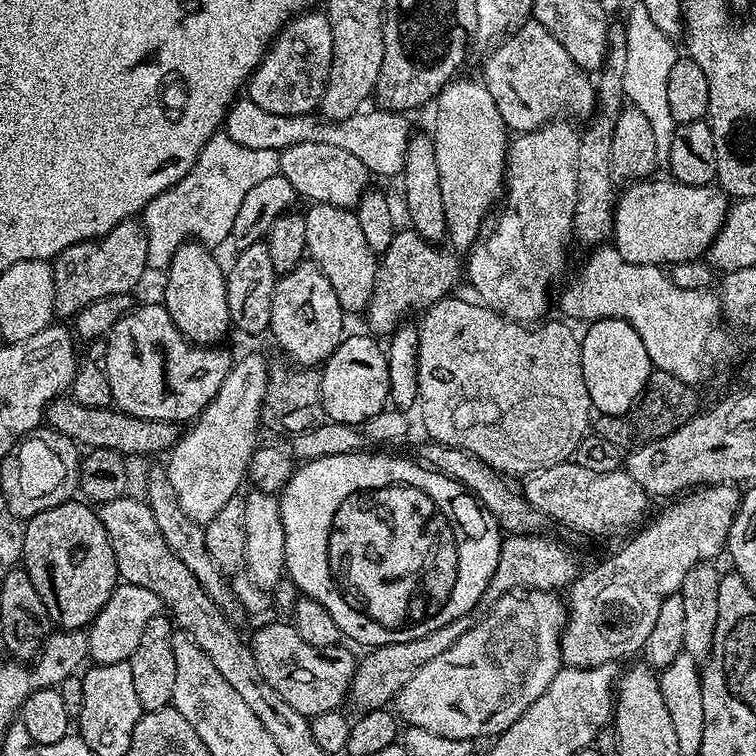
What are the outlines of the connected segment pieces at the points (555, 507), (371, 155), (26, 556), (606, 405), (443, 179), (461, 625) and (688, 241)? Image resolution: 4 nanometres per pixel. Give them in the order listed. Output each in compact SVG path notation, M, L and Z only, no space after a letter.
M569 462L566 464L555 464L549 468L543 468L540 472L533 472L531 476L523 481L522 494L549 521L557 520L576 532L589 532L592 536L600 536L603 532L624 532L627 528L635 529L640 519L648 512L650 497L634 478L630 478L627 470L620 472L595 472L584 464Z
M240 98L229 107L222 125L223 131L238 146L250 146L254 150L274 150L283 152L285 148L302 142L326 142L330 146L339 146L365 164L369 173L376 176L399 177L404 171L404 155L408 140L414 135L414 128L408 125L409 117L404 114L375 110L355 112L345 120L331 121L319 114L307 116L287 116L270 114L262 110L253 100Z
M76 498L50 510L42 510L42 514L24 524L22 567L30 574L30 582L34 582L34 590L38 590L46 606L46 614L60 630L87 629L102 606L106 606L118 583L114 550L110 546L110 538L106 538L106 526L102 526L97 509L91 503Z
M618 318L593 320L580 336L582 378L586 378L586 390L592 399L592 407L606 416L621 416L642 394L648 376L653 372L646 346L638 338L638 330Z
M479 79L453 80L440 91L434 101L436 108L436 129L430 132L434 142L434 158L438 158L438 182L442 185L442 207L446 209L447 243L453 249L471 249L481 239L480 227L492 208L492 203L501 199L504 190L504 161L508 159L510 130L502 122L502 114L498 114L498 106L494 106L494 98L490 98L490 90Z
M463 616L438 630L430 630L430 634L422 638L414 638L410 642L381 644L365 651L368 653L365 654L364 660L362 656L352 679L350 700L353 700L360 710L383 709L387 705L384 703L387 700L389 703L396 693L400 692L402 686L410 682L410 678L414 678L414 674L418 674L418 670L422 670L426 662L430 662L430 658L438 658L442 650L450 650L450 646L454 646L454 642L458 642L458 638L462 638L462 634L466 634L469 627L469 617Z
M649 178L639 182L632 182L628 188L619 193L616 201L616 217L612 220L614 233L614 247L620 251L626 262L638 262L639 264L655 264L657 266L671 266L681 264L687 260L699 260L708 251L708 247L714 242L714 238L720 233L720 227L724 225L728 217L730 200L723 191L705 186L695 188L689 184L679 184L676 180L665 178L656 180Z

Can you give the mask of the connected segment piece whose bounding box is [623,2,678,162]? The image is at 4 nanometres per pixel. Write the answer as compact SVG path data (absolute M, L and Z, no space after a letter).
M633 3L628 12L628 24L623 25L626 34L626 72L624 74L624 94L627 103L633 108L642 110L654 129L654 146L656 147L657 161L667 161L670 154L670 142L674 138L676 123L674 114L670 114L670 106L666 94L666 81L670 79L670 70L674 70L674 62L678 52L673 37L662 34L650 14L646 14L646 6Z

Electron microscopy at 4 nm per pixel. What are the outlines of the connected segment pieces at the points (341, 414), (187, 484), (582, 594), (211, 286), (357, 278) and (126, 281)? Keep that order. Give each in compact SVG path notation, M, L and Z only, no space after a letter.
M345 335L340 345L330 354L330 358L324 361L320 377L322 378L322 402L324 403L324 416L339 424L354 424L359 426L368 418L374 417L380 411L389 407L390 370L388 369L388 353L371 335L352 336Z
M244 356L241 360L239 357L233 363L227 378L222 382L216 397L204 407L203 412L189 427L193 428L189 432L187 429L167 453L168 485L176 496L178 506L182 506L182 510L188 515L189 520L194 520L201 526L207 524L210 518L214 518L214 514L218 514L218 510L222 510L222 506L226 506L226 502L230 502L230 498L237 496L241 491L240 483L242 485L245 483L248 475L248 463L258 447L256 431L261 431L262 428L260 407L266 394L269 367L269 361L264 361L260 356Z
M737 485L701 486L684 499L676 502L681 504L666 509L645 532L637 531L637 536L629 544L622 545L609 560L594 565L589 572L581 571L572 581L566 592L568 620L564 624L564 633L560 635L560 658L567 667L593 668L599 664L616 664L635 652L637 655L654 630L654 621L658 619L658 610L662 610L662 602L666 602L668 596L679 593L690 570L699 564L715 561L715 556L725 551L730 526L742 499Z
M189 242L178 246L174 258L168 263L166 275L168 281L164 284L164 297L162 303L164 309L170 314L174 326L185 336L190 344L201 346L216 346L221 343L220 340L232 328L232 319L230 318L230 306L226 302L226 272L220 264L211 256L209 249L199 242Z
M312 204L309 209L309 212L303 213L303 217L306 222L306 252L311 263L320 268L322 274L326 274L330 286L334 286L334 294L338 294L338 302L344 307L345 313L363 313L374 294L378 267L377 253L372 252L370 245L366 243L366 238L362 235L360 223L358 223L358 218L353 209L339 208L329 204Z
M139 219L123 220L114 230L96 240L83 240L62 250L51 261L55 315L75 317L76 313L111 295L131 293L149 267L144 225Z

